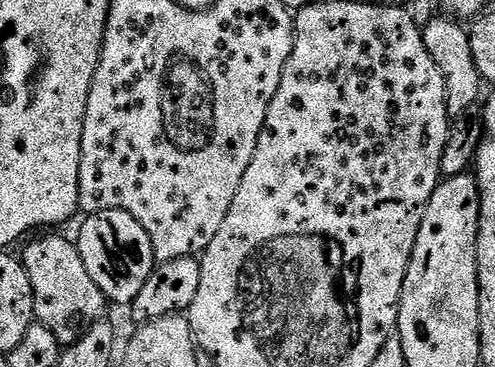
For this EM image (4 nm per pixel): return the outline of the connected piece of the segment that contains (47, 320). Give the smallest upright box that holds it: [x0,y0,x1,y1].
[22,232,106,347]

